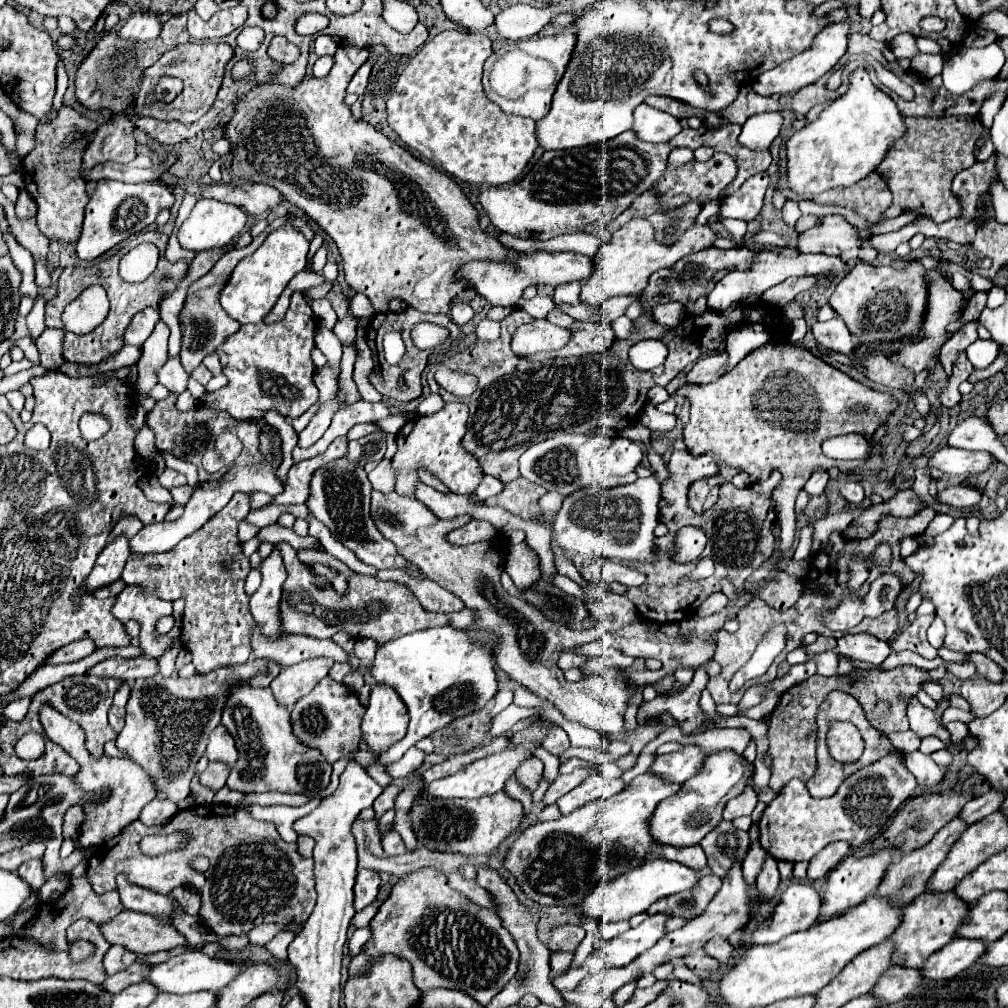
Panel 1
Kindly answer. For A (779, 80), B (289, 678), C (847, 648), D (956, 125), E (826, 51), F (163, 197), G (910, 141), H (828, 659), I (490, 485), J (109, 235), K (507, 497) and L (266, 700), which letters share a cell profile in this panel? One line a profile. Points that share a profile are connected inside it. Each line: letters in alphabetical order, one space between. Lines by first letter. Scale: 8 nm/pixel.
A E
B
C
D G
F J
H
I
K
L

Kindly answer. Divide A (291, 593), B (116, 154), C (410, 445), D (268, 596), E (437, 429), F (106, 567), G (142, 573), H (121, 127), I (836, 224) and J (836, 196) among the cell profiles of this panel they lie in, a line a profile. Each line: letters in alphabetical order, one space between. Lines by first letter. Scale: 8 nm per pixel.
A
B H
C E
D
F
G
I
J

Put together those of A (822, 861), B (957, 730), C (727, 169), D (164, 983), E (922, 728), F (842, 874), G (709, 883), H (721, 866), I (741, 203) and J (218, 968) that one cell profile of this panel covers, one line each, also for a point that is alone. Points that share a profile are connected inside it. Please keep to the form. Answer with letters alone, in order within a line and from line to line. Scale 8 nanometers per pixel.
A
B
C
D J
E
F
G
H
I

